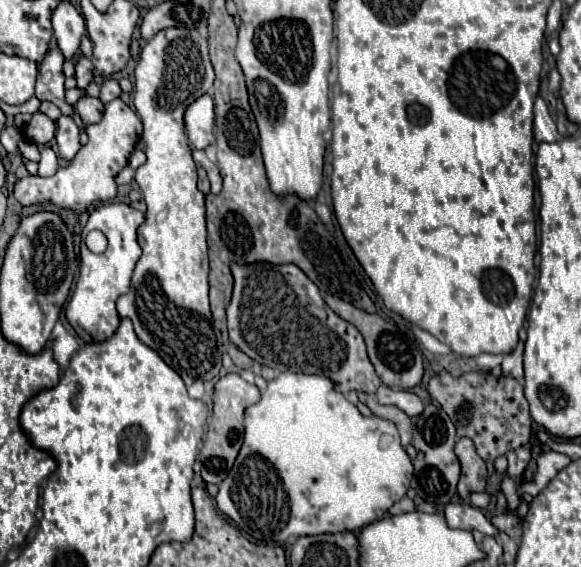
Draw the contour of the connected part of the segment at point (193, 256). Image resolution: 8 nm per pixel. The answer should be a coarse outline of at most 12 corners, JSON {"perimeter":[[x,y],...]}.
{"perimeter":[[198,31],[146,41],[134,75],[148,205],[136,337],[186,385],[222,369],[206,195],[184,109],[214,69]]}

